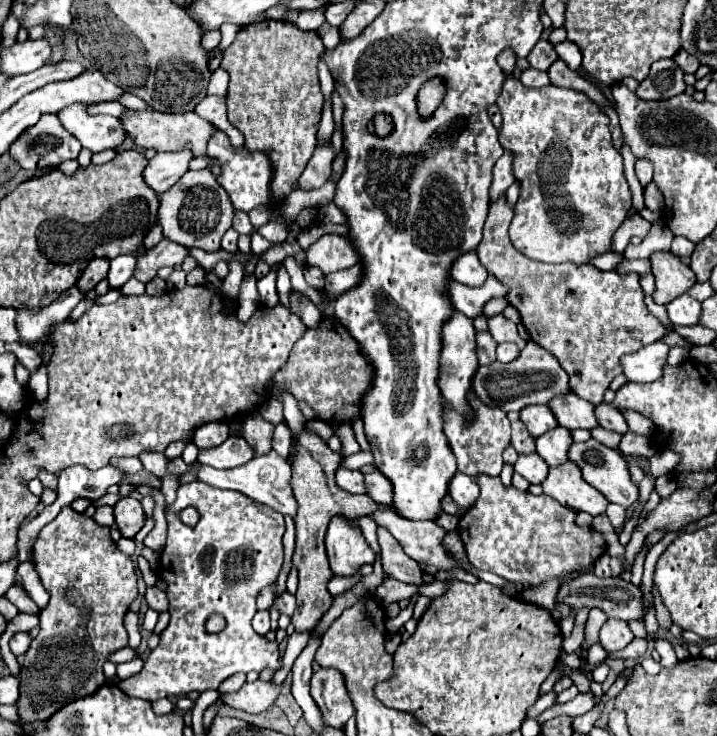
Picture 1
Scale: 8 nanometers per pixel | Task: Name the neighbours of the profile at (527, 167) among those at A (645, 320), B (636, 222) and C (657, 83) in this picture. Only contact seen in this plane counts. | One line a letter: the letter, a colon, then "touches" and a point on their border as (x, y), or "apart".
A: touches (530, 256)
B: touches (615, 232)
C: apart

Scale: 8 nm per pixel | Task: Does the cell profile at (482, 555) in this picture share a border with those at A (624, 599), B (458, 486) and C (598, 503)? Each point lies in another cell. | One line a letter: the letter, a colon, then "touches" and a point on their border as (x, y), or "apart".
A: touches (576, 578)
B: touches (476, 498)
C: touches (560, 502)

